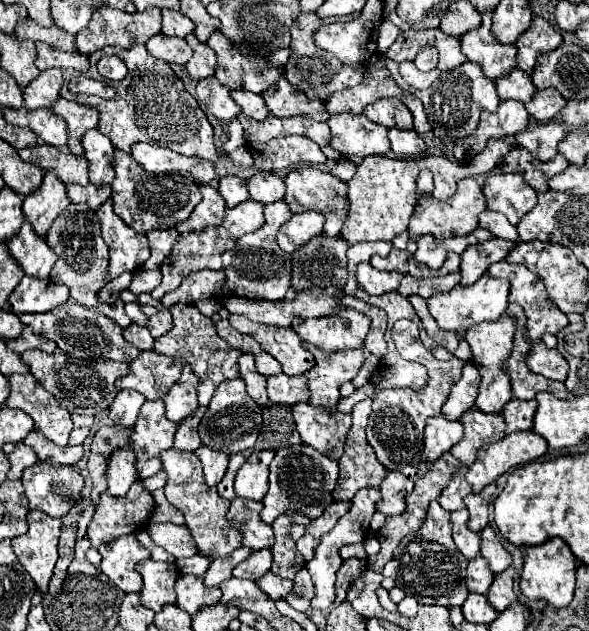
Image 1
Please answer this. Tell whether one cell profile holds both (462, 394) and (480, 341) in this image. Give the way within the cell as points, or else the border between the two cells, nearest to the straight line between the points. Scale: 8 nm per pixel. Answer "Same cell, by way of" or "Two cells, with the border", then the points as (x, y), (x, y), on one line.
Two cells, with the border (471, 362), (473, 363), (473, 365), (478, 366), (479, 373), (481, 374), (481, 382), (479, 385), (477, 398), (474, 402), (474, 408)

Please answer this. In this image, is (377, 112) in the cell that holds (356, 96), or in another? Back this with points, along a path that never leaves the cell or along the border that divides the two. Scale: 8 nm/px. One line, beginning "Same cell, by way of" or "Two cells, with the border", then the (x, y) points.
Two cells, with the border (363, 114), (367, 105), (384, 98), (397, 98), (399, 101), (403, 101), (403, 103)

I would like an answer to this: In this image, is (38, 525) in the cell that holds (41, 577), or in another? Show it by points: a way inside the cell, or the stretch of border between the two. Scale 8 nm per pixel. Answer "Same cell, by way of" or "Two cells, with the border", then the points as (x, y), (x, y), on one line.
Same cell, by way of (37, 551)

